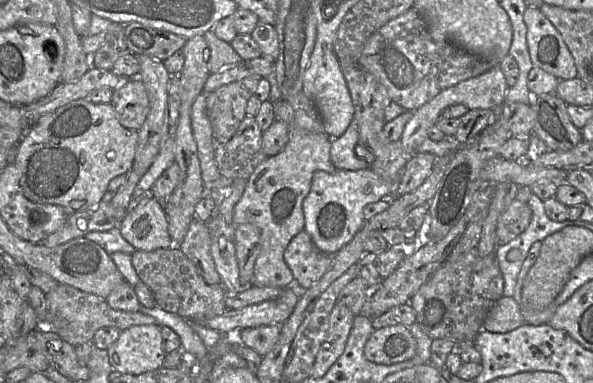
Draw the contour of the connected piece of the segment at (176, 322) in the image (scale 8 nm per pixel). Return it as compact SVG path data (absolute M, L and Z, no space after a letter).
M140 306L139 311L154 317L159 326L167 326L175 331L181 340L182 350L193 354L198 361L206 358L207 348L197 333L187 324L186 319L158 306L153 308Z

